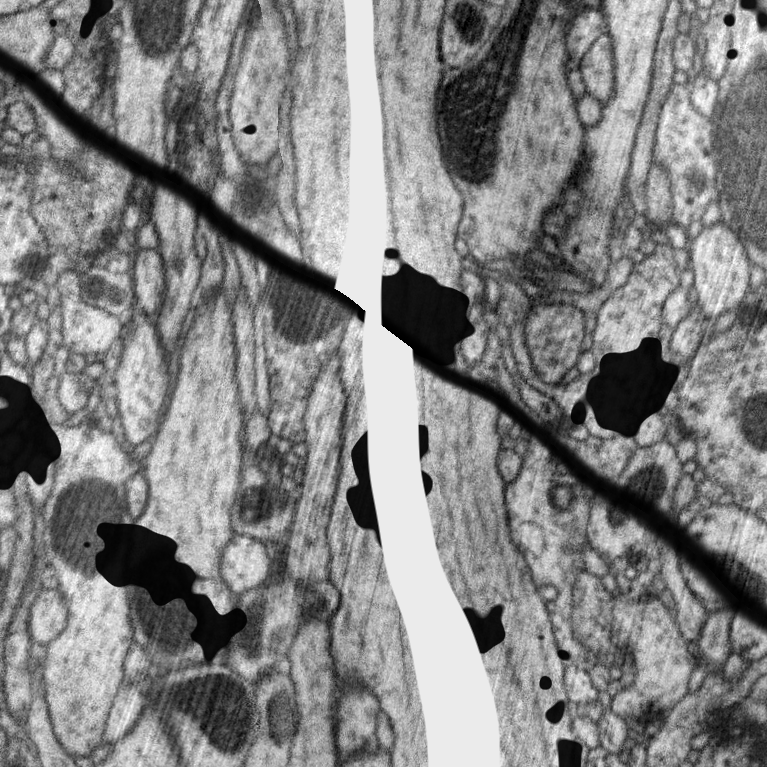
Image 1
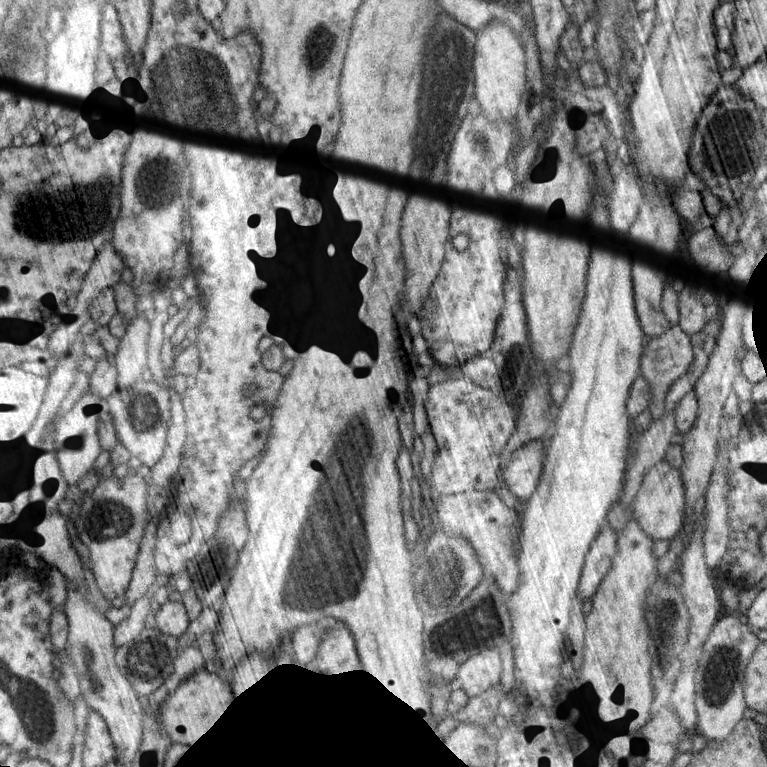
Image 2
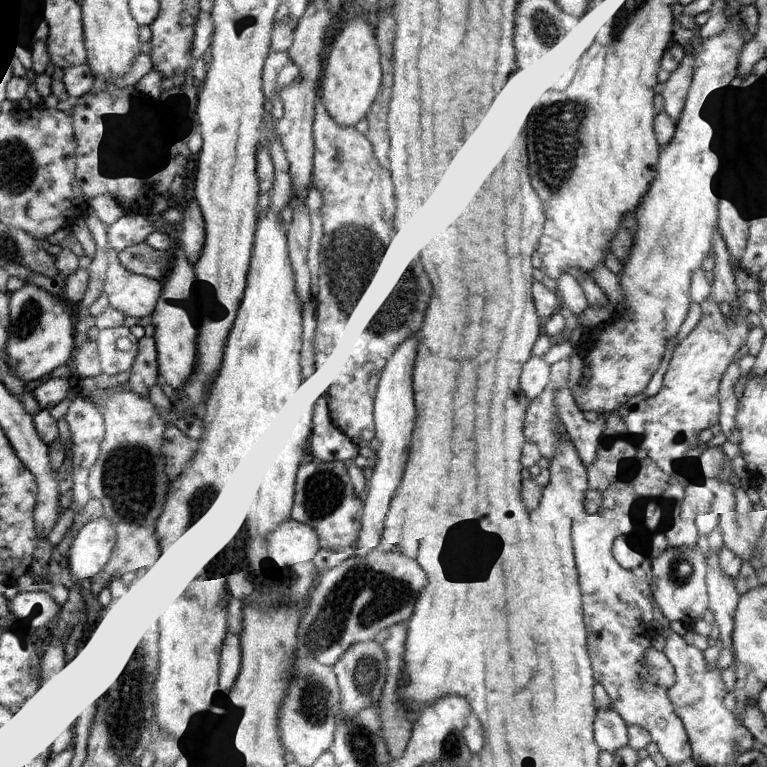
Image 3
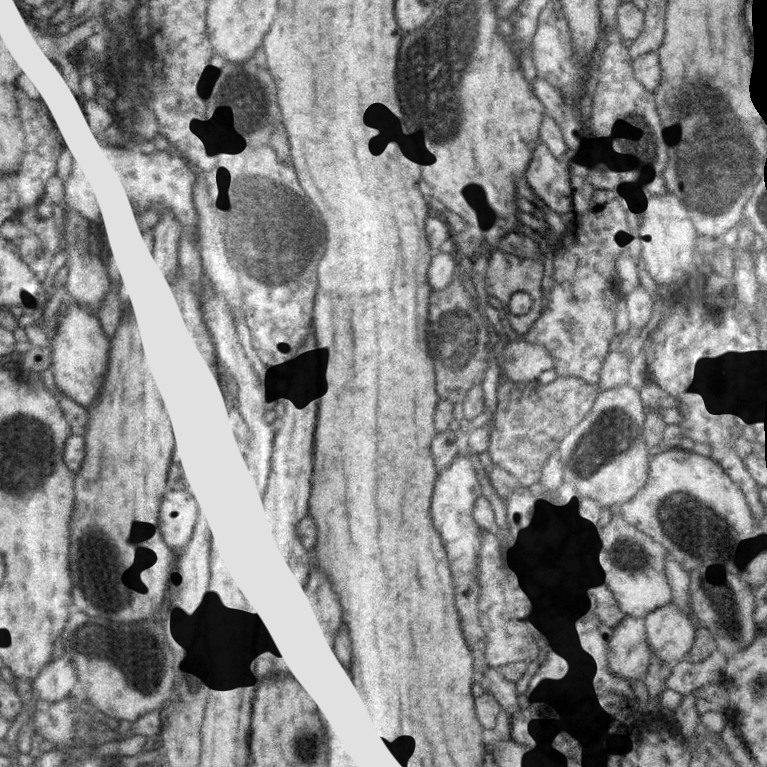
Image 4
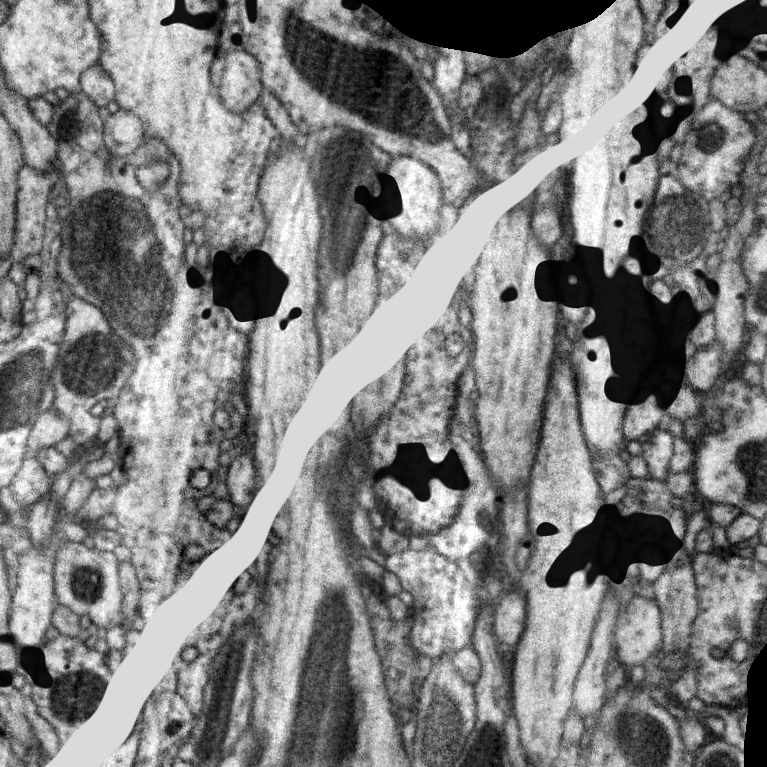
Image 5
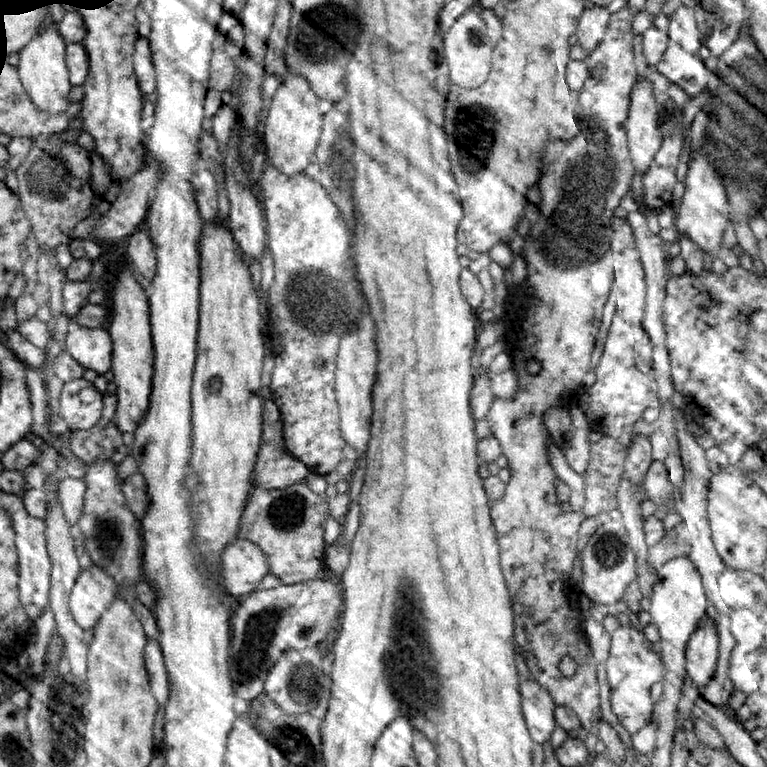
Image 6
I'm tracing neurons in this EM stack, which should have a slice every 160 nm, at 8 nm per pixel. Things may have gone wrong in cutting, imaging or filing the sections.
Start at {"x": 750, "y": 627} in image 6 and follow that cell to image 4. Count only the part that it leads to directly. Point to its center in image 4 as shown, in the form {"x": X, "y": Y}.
{"x": 671, "y": 630}

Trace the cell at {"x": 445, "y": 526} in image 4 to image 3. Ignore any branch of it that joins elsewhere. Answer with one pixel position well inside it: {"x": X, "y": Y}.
{"x": 619, "y": 621}

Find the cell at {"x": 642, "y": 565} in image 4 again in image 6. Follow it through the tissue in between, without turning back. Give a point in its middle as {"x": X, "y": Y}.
{"x": 679, "y": 603}

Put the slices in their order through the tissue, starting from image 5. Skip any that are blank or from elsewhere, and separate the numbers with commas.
5, 2, 6, 3, 1, 4

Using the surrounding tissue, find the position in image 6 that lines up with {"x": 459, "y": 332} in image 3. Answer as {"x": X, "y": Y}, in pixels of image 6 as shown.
{"x": 402, "y": 342}

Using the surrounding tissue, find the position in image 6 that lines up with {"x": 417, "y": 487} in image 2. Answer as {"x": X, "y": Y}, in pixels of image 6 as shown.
{"x": 337, "y": 590}

